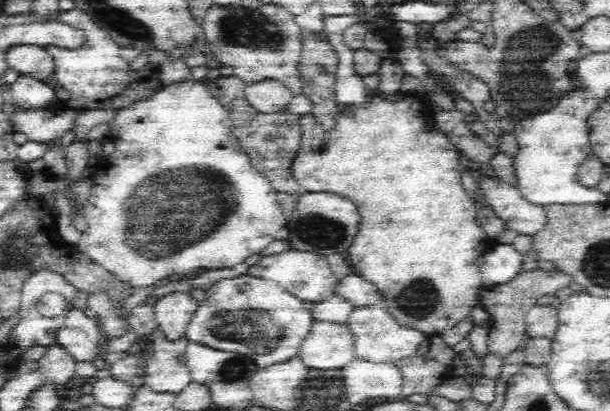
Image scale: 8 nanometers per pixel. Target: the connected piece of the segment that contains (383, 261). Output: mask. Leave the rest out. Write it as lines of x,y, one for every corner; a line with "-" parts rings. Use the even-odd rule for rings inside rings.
402,94
402,98
399,100
386,100
376,97
371,101
371,106
367,111
358,109
358,107
343,109
341,117
337,119
336,127
333,127
329,133
322,131
310,114
305,115
300,119
300,131
302,132
300,147
293,157
289,169
302,192
307,194
337,194
351,199
357,205
357,211
361,215
361,227
359,227
359,233
353,239
353,243
346,253
351,270
376,287
378,293
381,294
382,301
385,302
385,309
399,326
419,331
430,340
435,336
440,336
445,330
451,330
452,327
461,322
471,322
471,313
477,305
483,302
480,295
483,294
486,287
482,282
479,265
475,261
477,261
477,257
484,255
487,248
493,247
497,240
490,238
483,231
479,221
477,221
475,204
472,199
467,197
467,193
461,187
462,157
453,148
453,145
450,145
445,134
441,134
435,126
424,122
424,108
425,104
419,98
410,95

